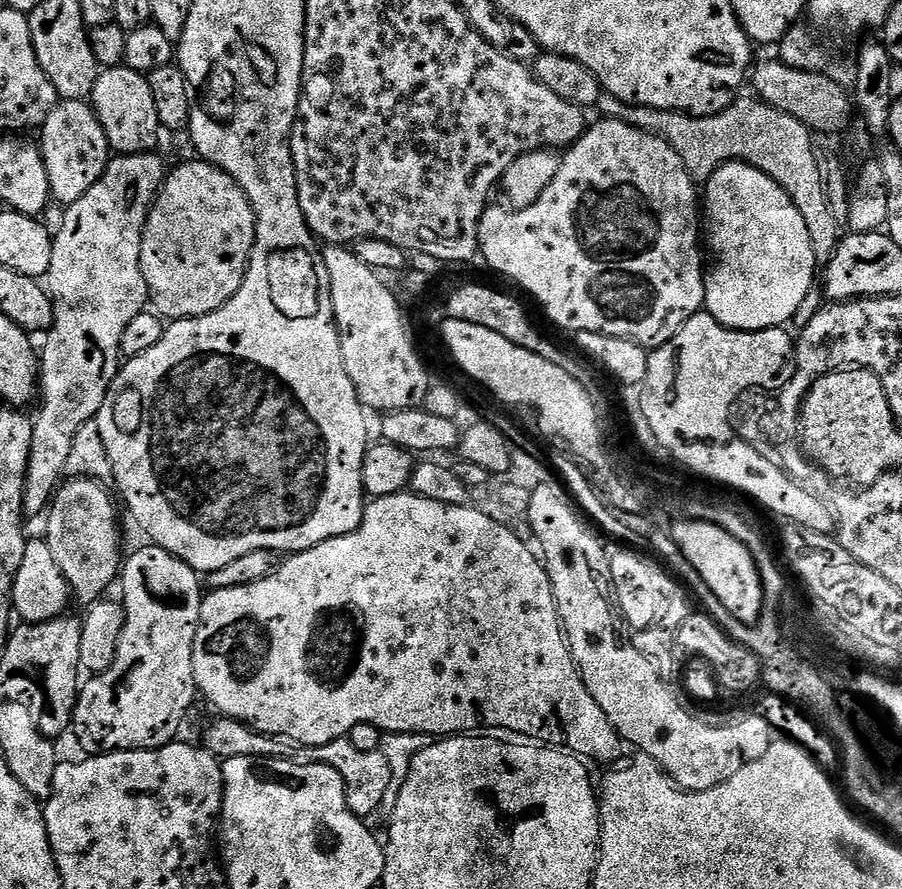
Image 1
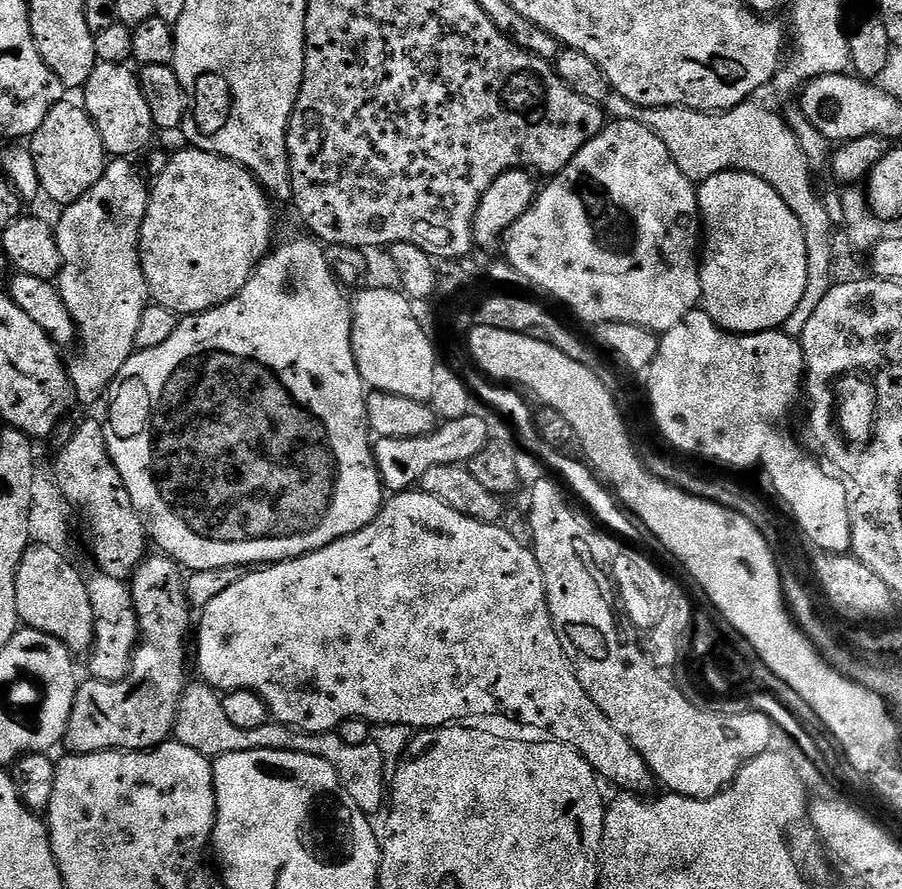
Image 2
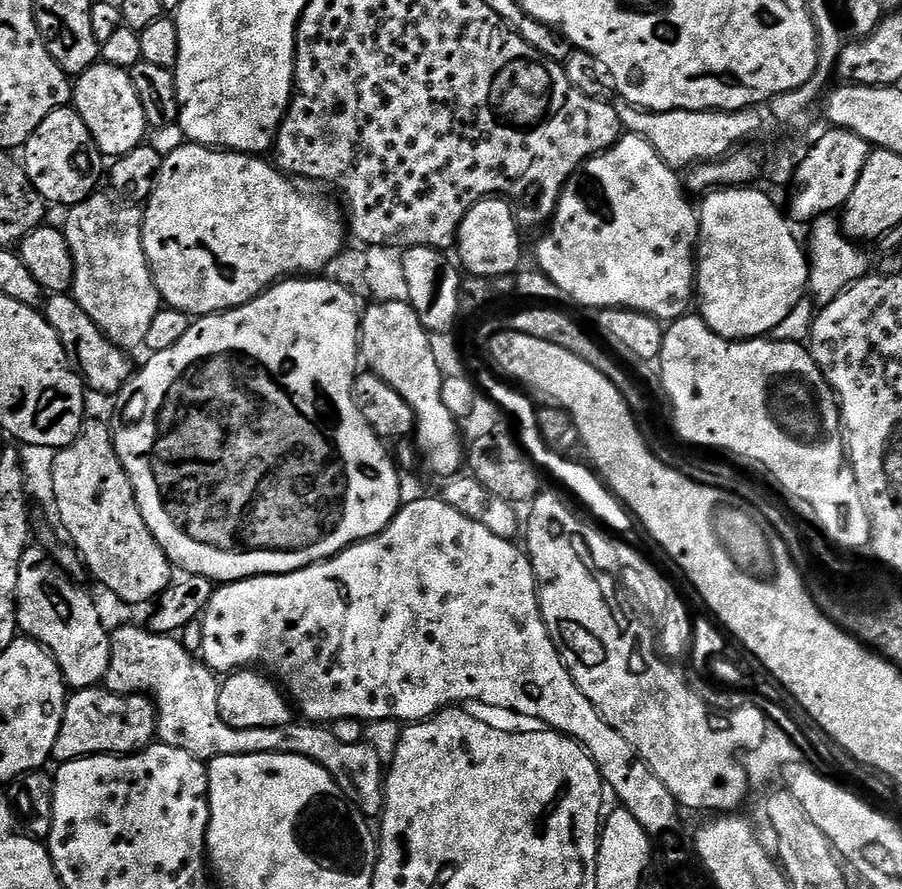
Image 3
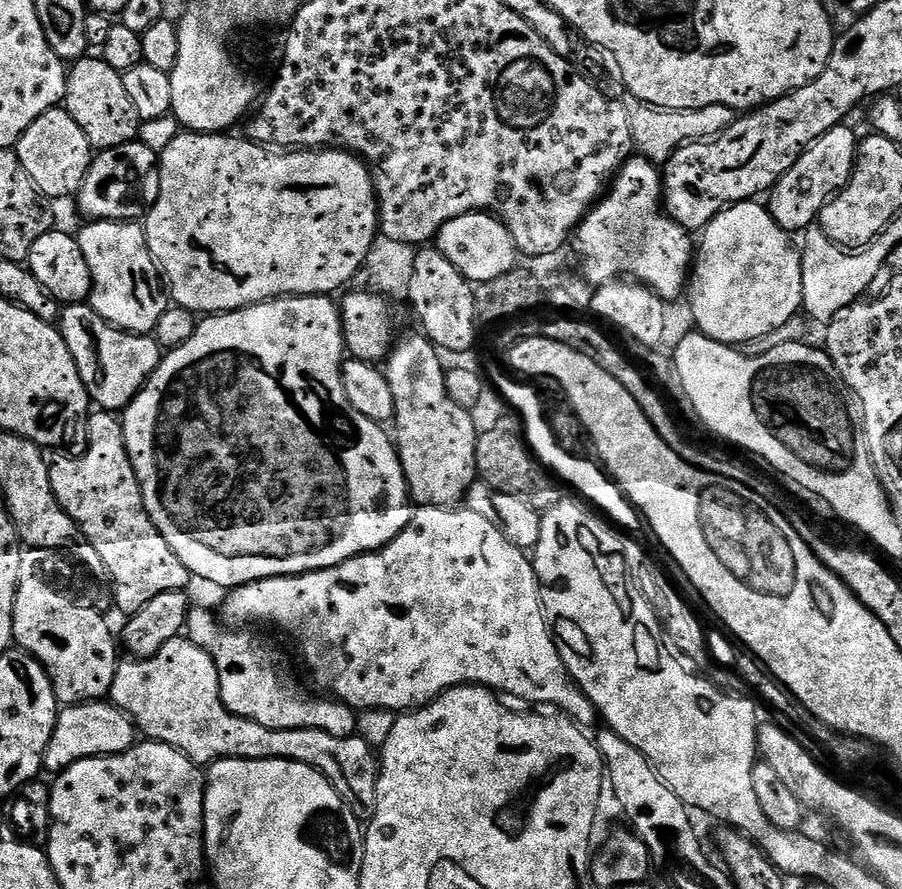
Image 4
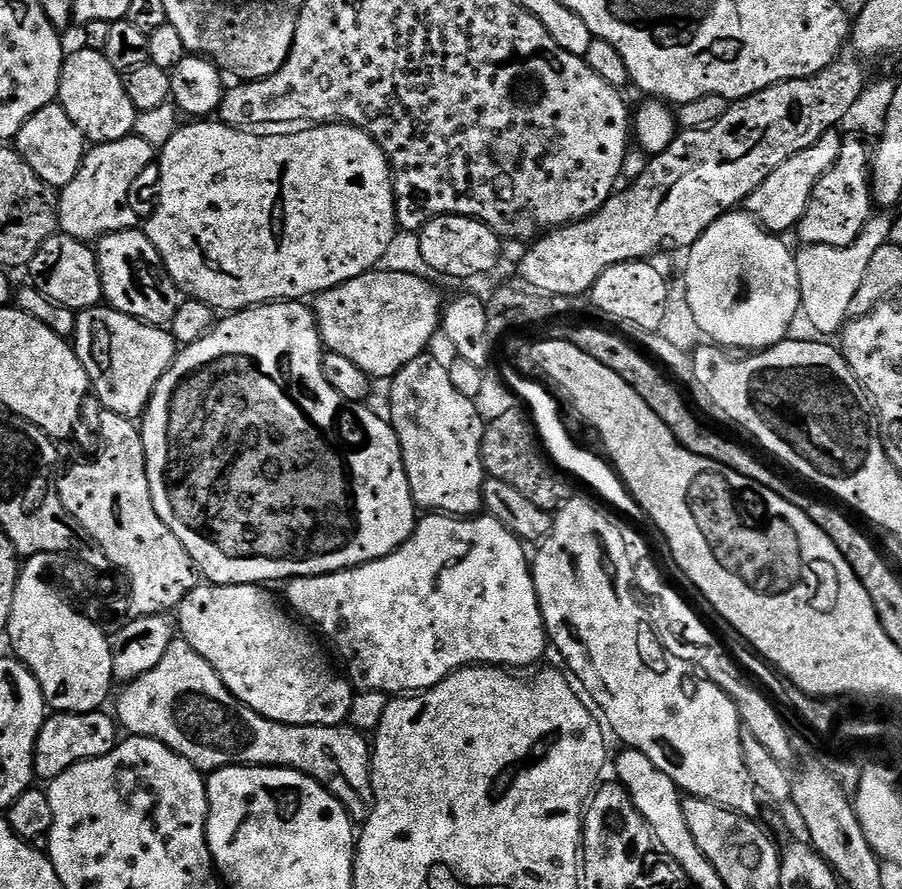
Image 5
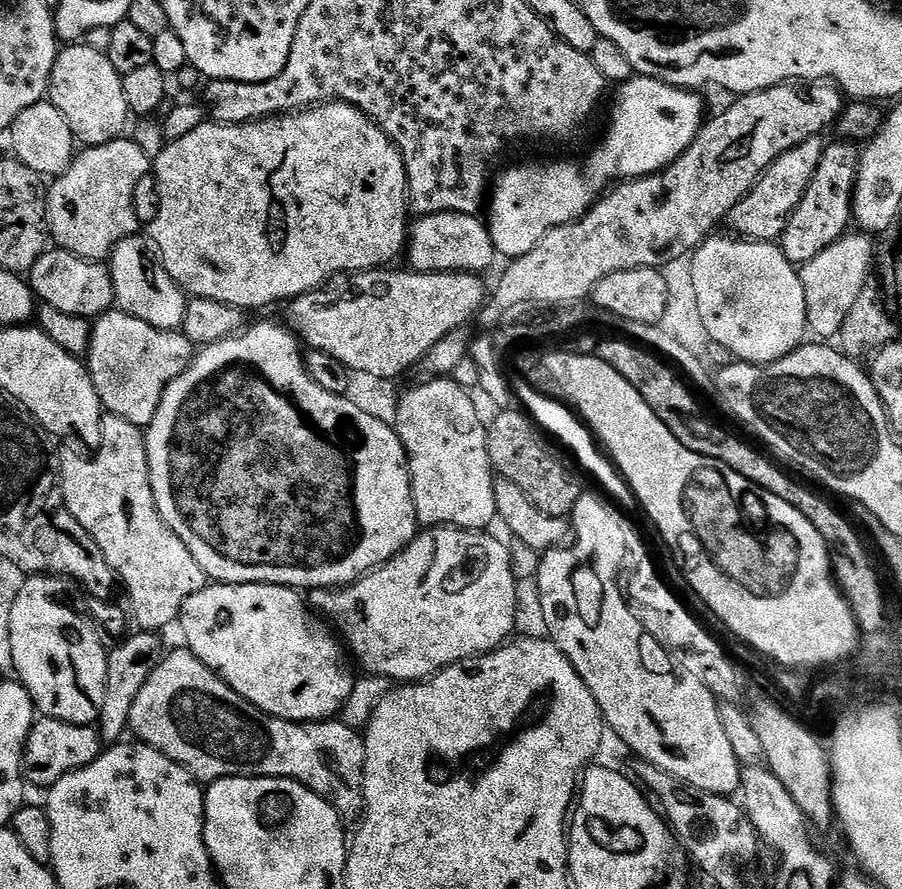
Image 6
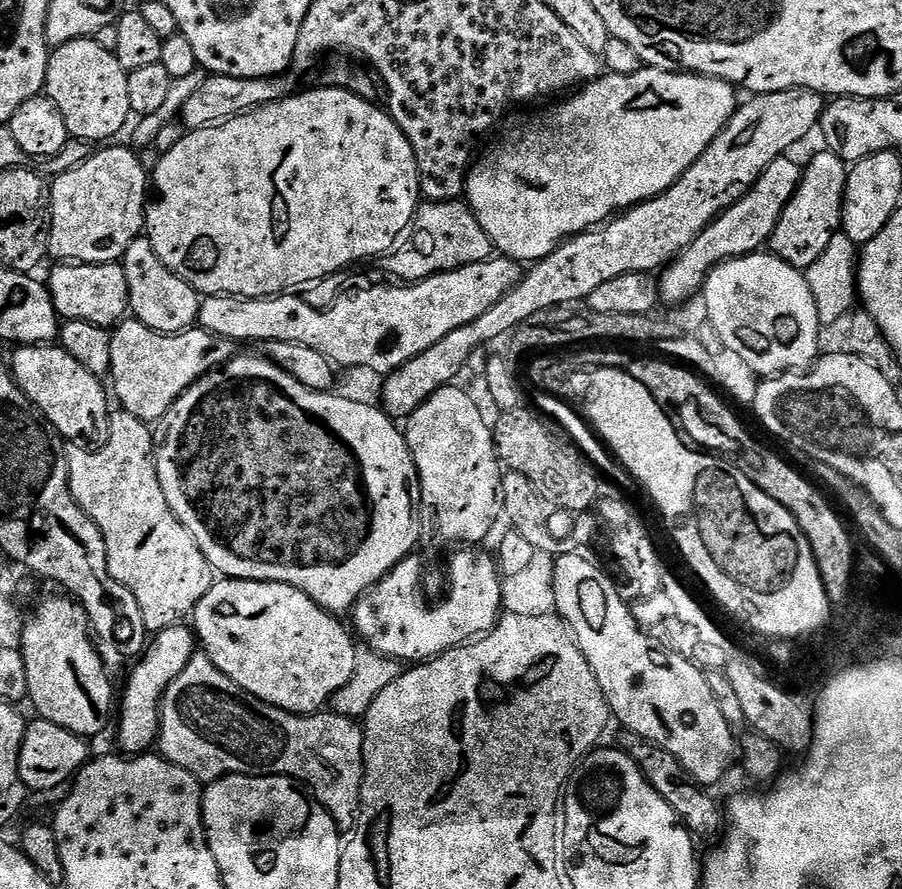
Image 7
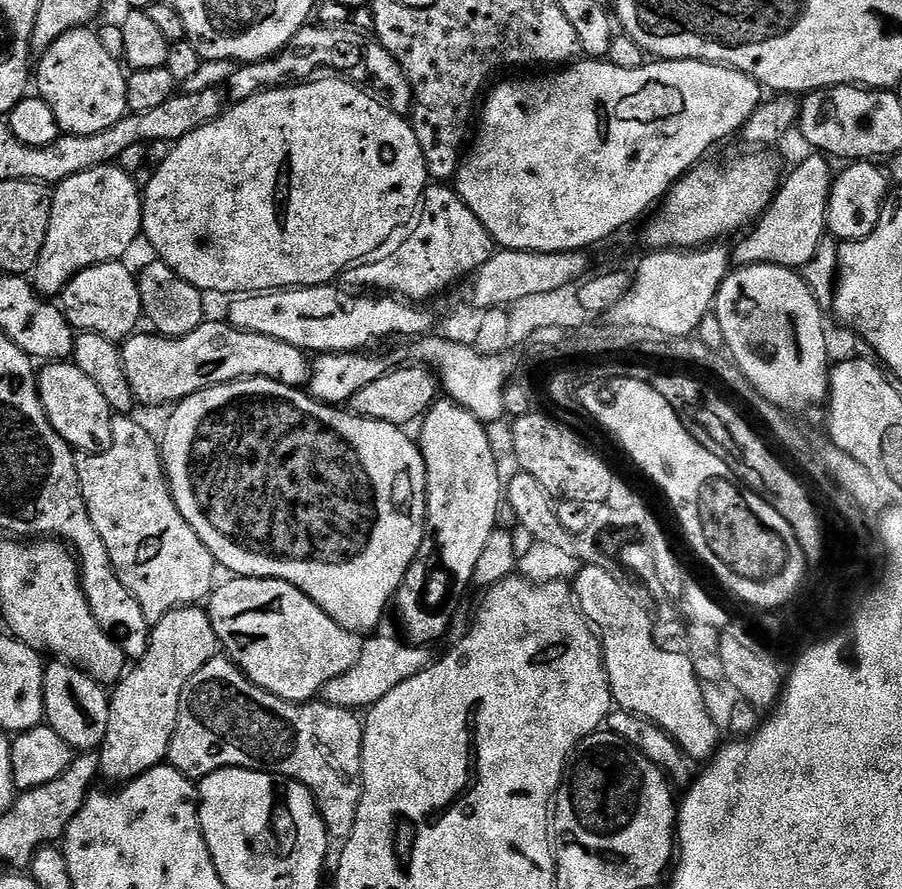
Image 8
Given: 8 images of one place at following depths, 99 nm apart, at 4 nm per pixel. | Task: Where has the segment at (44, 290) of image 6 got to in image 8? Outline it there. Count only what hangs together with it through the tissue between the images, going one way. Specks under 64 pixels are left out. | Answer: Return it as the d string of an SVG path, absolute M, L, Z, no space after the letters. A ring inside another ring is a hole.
M119 260L95 264L82 270L64 287L58 303L77 333L93 332L107 340L123 342L139 329L136 327L142 324L144 315L140 281L137 273L126 265Z

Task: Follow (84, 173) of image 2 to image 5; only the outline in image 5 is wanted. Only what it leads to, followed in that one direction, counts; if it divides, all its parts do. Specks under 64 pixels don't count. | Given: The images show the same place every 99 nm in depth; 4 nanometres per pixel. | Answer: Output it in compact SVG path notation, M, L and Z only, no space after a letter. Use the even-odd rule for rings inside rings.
M59 103L47 104L38 114L34 114L22 126L16 135L14 147L21 158L28 163L30 170L42 178L42 182L53 190L63 190L67 184L74 182L74 174L84 161L86 141L82 130L70 122L70 114Z

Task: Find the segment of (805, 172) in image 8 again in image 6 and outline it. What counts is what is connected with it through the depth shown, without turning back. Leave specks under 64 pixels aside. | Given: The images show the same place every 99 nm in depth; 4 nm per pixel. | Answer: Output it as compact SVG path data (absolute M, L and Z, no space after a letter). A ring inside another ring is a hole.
M852 142L839 143L829 143L825 147L822 162L818 162L818 170L802 202L798 202L794 214L788 220L786 230L779 238L778 247L793 266L810 262L814 254L822 254L822 250L826 250L826 246L845 235L853 223L852 195L856 189L861 149Z

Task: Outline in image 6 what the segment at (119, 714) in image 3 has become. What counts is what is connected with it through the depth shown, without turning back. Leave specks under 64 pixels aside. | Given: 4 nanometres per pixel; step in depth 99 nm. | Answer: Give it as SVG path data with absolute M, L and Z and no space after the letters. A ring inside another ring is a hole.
M49 716L37 719L32 725L24 747L24 779L41 790L47 790L66 774L90 766L100 757L102 741L100 733L91 724L71 724Z

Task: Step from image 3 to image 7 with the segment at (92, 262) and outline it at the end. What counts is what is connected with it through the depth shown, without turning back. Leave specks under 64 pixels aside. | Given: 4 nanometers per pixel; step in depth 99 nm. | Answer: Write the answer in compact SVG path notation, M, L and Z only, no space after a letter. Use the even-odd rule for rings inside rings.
M147 238L132 243L122 263L128 287L128 306L135 319L150 326L150 330L169 334L186 332L199 321L201 293L163 264L158 254L154 254L154 246L150 246Z

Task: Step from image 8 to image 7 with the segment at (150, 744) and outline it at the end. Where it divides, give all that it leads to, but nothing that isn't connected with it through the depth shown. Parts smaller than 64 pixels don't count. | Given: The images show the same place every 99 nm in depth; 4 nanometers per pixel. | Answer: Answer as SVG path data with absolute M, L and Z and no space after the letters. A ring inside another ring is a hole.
M183 623L175 624L155 633L144 650L144 655L135 661L136 669L128 676L128 685L124 688L124 697L119 697L120 724L118 723L118 748L123 755L131 758L142 756L148 748L160 739L160 702L166 690L176 678L186 670L192 657L197 655L198 641L195 631Z

